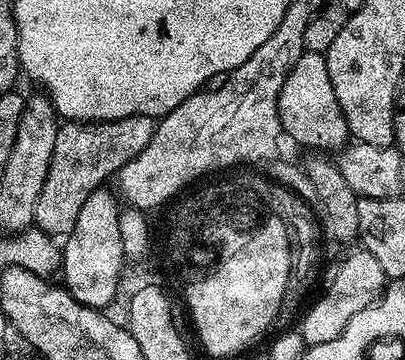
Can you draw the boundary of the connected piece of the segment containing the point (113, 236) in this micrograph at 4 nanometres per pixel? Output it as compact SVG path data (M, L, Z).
M103 186L88 194L88 202L80 206L76 226L72 226L70 235L61 245L61 283L70 291L72 298L76 298L76 302L97 310L109 309L122 280L122 264L127 263L124 242L120 238L120 200L108 189Z

